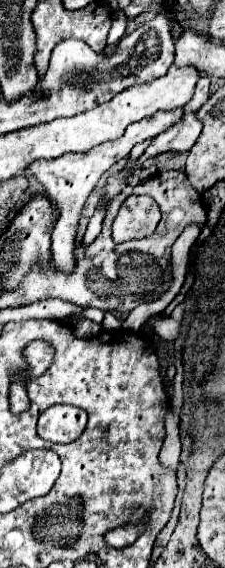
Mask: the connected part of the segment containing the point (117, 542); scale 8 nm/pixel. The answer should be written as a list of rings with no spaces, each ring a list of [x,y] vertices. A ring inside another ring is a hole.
[[[129,525],[129,527],[113,529],[105,535],[105,541],[111,547],[125,547],[125,545],[133,543],[133,539],[139,535],[139,531],[141,531],[141,525]]]

